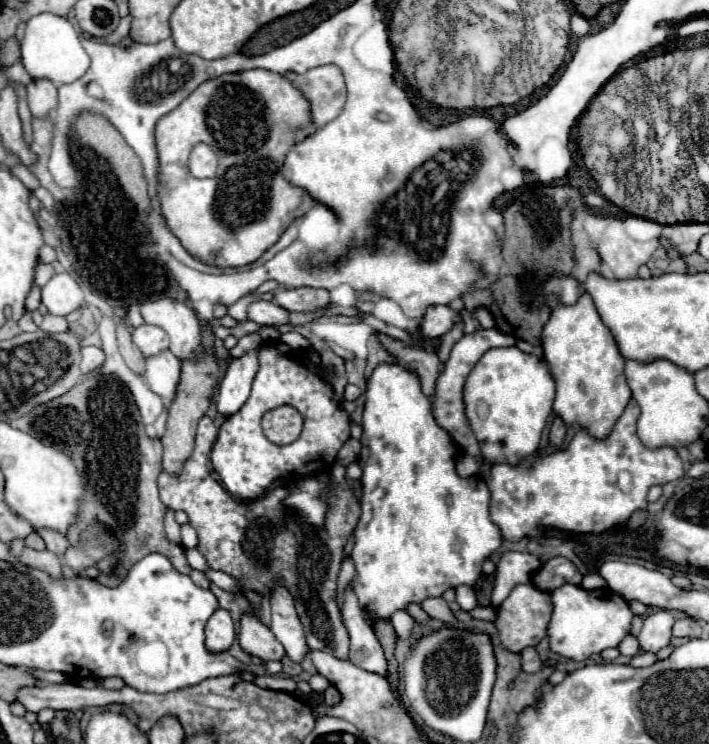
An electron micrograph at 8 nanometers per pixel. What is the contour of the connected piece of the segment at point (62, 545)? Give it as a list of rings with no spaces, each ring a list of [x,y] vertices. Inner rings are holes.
[[[39,529],[41,533],[41,537],[45,539],[45,545],[51,549],[51,551],[55,551],[55,553],[59,553],[59,555],[63,555],[65,553],[65,549],[69,547],[69,541],[67,541],[67,537],[63,535],[63,533],[59,533],[59,531],[55,531],[55,529]]]

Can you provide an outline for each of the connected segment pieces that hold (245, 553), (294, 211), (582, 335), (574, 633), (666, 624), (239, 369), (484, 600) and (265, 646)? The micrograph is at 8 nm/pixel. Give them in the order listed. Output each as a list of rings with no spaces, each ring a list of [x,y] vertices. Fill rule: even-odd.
[[[205,415],[199,421],[195,449],[191,457],[185,461],[183,469],[177,475],[161,473],[159,475],[159,493],[161,501],[175,509],[185,511],[191,519],[191,525],[199,533],[199,551],[209,561],[211,569],[225,571],[241,581],[241,593],[253,589],[257,593],[269,593],[277,579],[283,579],[291,595],[295,597],[295,607],[299,619],[303,623],[307,645],[311,649],[327,651],[337,659],[349,657],[349,633],[341,621],[341,613],[335,601],[337,591],[337,575],[343,559],[343,547],[347,537],[353,533],[361,507],[349,487],[337,479],[345,477],[347,469],[343,465],[335,465],[331,471],[331,491],[325,495],[327,499],[327,515],[321,527],[313,527],[305,523],[299,515],[291,515],[293,511],[283,505],[283,499],[291,493],[287,487],[277,487],[265,493],[265,497],[257,497],[251,501],[239,501],[231,497],[209,473],[207,459],[211,455],[211,447],[217,439],[217,427]],[[331,597],[331,619],[327,613],[327,603]]]
[[[251,69],[251,71],[241,71],[241,73],[227,73],[227,75],[221,75],[217,79],[209,79],[203,85],[199,85],[177,109],[173,109],[165,117],[161,117],[159,123],[157,123],[157,149],[159,149],[159,165],[161,165],[159,183],[163,185],[163,189],[159,191],[161,211],[163,211],[165,219],[167,219],[167,225],[183,241],[183,247],[189,253],[195,253],[195,257],[203,257],[203,261],[211,261],[211,265],[219,265],[219,267],[243,267],[243,265],[249,265],[249,263],[257,261],[271,245],[275,245],[277,239],[283,235],[283,231],[291,225],[291,221],[294,221],[297,217],[301,217],[301,215],[305,215],[311,209],[311,197],[307,195],[307,191],[301,189],[301,187],[291,185],[281,175],[281,165],[285,161],[287,151],[295,145],[295,135],[299,131],[307,131],[309,127],[311,127],[311,105],[305,99],[305,95],[287,77],[271,73],[271,71],[265,71],[265,69]],[[197,143],[207,143],[207,145],[211,145],[213,151],[217,151],[217,157],[219,157],[219,175],[217,177],[213,177],[213,179],[197,179],[197,177],[189,175],[189,171],[187,171],[189,151]]]
[[[583,293],[577,303],[557,303],[551,309],[551,317],[543,327],[543,359],[555,379],[557,395],[553,411],[573,427],[587,425],[595,437],[607,437],[611,425],[619,419],[619,413],[631,399],[631,389],[625,381],[623,365],[625,359],[619,353],[615,337],[609,327],[601,321],[593,299]]]
[[[565,583],[563,587],[551,591],[553,597],[553,615],[549,625],[549,641],[551,649],[563,657],[573,661],[583,661],[591,653],[601,653],[607,647],[617,647],[619,641],[629,633],[633,611],[629,603],[611,593],[611,589],[595,589],[587,591],[579,585]]]
[[[665,609],[647,615],[645,623],[643,623],[643,629],[641,629],[639,637],[637,637],[641,649],[657,653],[659,649],[667,647],[671,643],[673,623],[675,623],[675,617]]]
[[[251,349],[243,357],[231,359],[227,373],[219,387],[219,397],[217,397],[217,411],[223,417],[235,415],[247,401],[251,383],[255,379],[255,373],[259,371],[257,351],[259,349]]]
[[[481,575],[479,581],[475,583],[475,593],[479,599],[479,605],[491,605],[489,597],[491,597],[491,589],[493,589],[493,575]]]
[[[243,613],[239,625],[239,645],[245,653],[255,655],[263,661],[279,661],[285,655],[283,645],[275,639],[271,629],[259,621],[253,613]]]

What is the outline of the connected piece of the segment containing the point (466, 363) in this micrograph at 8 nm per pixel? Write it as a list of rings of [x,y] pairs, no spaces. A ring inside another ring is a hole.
[[[479,329],[471,335],[463,335],[459,339],[459,343],[453,347],[451,351],[451,357],[447,359],[445,363],[445,369],[437,381],[437,389],[435,389],[435,397],[433,397],[433,413],[435,413],[435,419],[437,423],[451,433],[451,437],[465,449],[465,453],[481,459],[481,449],[479,449],[479,443],[469,427],[469,421],[465,417],[465,405],[463,405],[463,387],[465,387],[465,379],[467,375],[471,373],[471,369],[475,367],[475,363],[479,361],[479,357],[487,351],[487,349],[493,349],[493,347],[509,347],[509,345],[515,345],[515,337],[511,335],[505,335],[497,329]]]

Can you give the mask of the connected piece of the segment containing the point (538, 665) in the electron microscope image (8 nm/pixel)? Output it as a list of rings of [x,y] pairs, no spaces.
[[[527,647],[527,649],[521,651],[521,669],[525,673],[537,673],[543,667],[545,667],[545,663],[541,661],[541,657],[539,657],[535,647]]]

